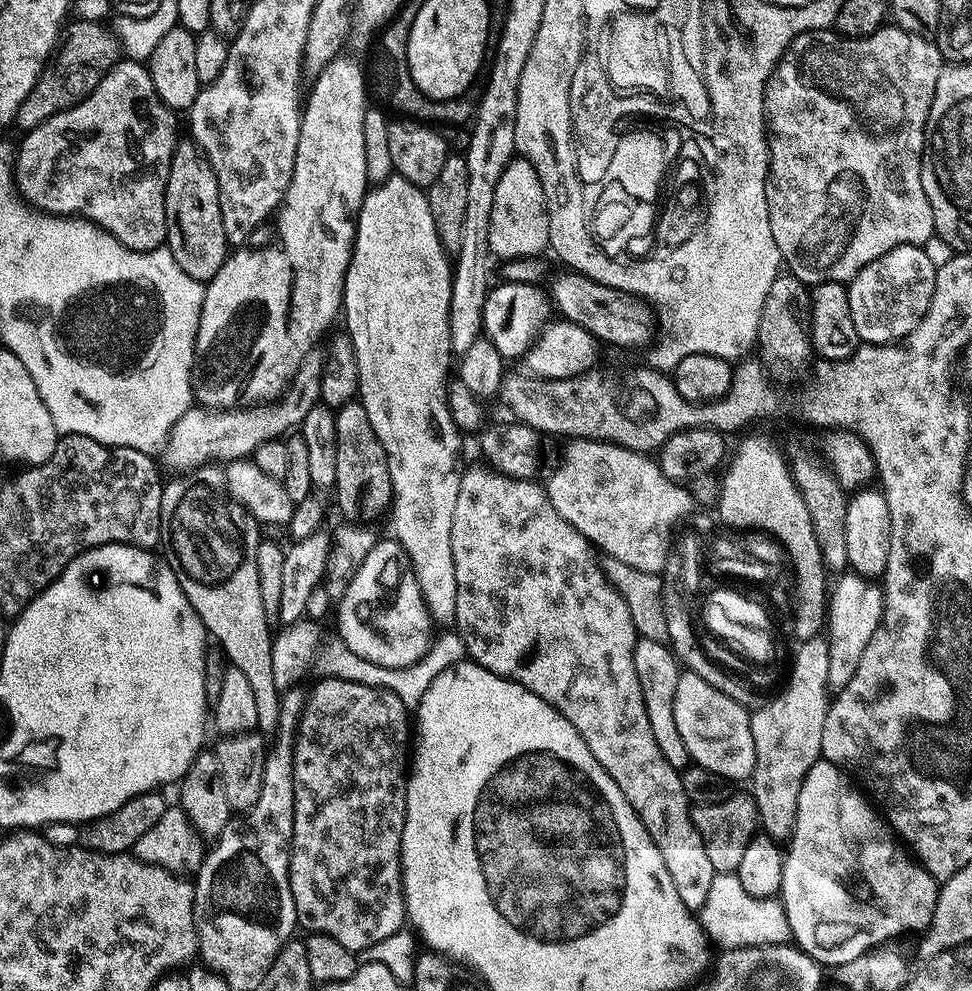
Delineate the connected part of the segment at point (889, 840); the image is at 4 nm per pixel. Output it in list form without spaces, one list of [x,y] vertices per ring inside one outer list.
[[[821,758],[817,760],[814,766],[810,766],[810,770],[802,782],[802,790],[798,790],[796,825],[786,844],[784,869],[782,870],[782,886],[780,887],[780,895],[778,897],[781,904],[784,905],[786,918],[789,920],[791,939],[794,941],[795,947],[799,948],[801,952],[805,952],[807,956],[815,958],[817,964],[821,966],[827,966],[827,964],[832,964],[831,966],[845,964],[853,958],[854,949],[852,949],[852,944],[864,944],[860,946],[880,946],[885,942],[895,941],[892,939],[895,936],[902,935],[903,932],[923,933],[924,929],[928,927],[929,922],[932,920],[937,891],[938,881],[919,862],[909,855],[905,845],[894,835],[883,815],[869,803],[863,791],[853,787],[849,777],[845,775],[837,764],[832,764],[829,760]]]

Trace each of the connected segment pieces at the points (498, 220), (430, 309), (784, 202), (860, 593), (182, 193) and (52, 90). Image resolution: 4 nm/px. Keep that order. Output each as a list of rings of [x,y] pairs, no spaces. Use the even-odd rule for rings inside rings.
[[[513,158],[502,170],[498,186],[494,190],[494,210],[490,210],[489,253],[499,256],[536,256],[549,247],[550,222],[546,194],[542,182],[530,161]]]
[[[395,174],[381,181],[380,184],[369,187],[356,216],[356,241],[352,243],[352,260],[346,270],[344,279],[344,303],[342,305],[342,324],[346,327],[346,334],[354,346],[354,354],[358,362],[358,382],[360,391],[358,403],[366,410],[366,418],[370,418],[370,426],[374,426],[374,434],[378,434],[378,442],[384,447],[383,455],[388,456],[386,475],[392,483],[392,528],[394,538],[406,550],[412,563],[418,584],[427,602],[429,612],[435,623],[440,626],[452,626],[456,622],[458,610],[458,582],[454,582],[454,554],[450,546],[450,530],[454,526],[454,506],[458,506],[458,486],[462,475],[460,468],[460,437],[462,432],[457,428],[454,418],[451,417],[447,404],[447,392],[450,379],[448,367],[453,367],[454,353],[450,342],[450,290],[452,289],[453,261],[449,253],[445,252],[442,242],[438,238],[438,230],[434,230],[434,218],[430,215],[430,206],[425,189],[406,182],[406,178]]]
[[[897,26],[879,28],[874,34],[857,40],[849,40],[835,31],[807,32],[786,49],[777,63],[764,91],[764,119],[768,130],[768,213],[770,230],[774,230],[774,242],[778,242],[780,259],[787,271],[806,285],[822,282],[838,282],[847,285],[868,263],[874,263],[890,250],[903,244],[924,245],[934,235],[936,223],[930,198],[922,190],[922,162],[926,147],[928,115],[934,102],[934,90],[938,86],[938,74],[942,67],[939,48],[927,35],[910,33]]]
[[[848,570],[840,581],[835,581],[830,592],[830,601],[826,614],[826,639],[830,650],[829,685],[833,689],[844,688],[850,678],[854,678],[854,670],[858,670],[858,662],[862,662],[862,654],[870,638],[874,638],[874,630],[884,617],[884,590],[875,579],[858,576]]]
[[[177,139],[164,201],[168,231],[166,247],[170,254],[174,254],[174,262],[178,262],[178,266],[182,266],[190,278],[201,282],[212,280],[228,259],[230,245],[222,226],[218,178],[214,178],[214,166],[210,166],[210,158],[206,158],[196,140]]]
[[[79,18],[67,25],[54,59],[38,78],[34,90],[30,90],[26,102],[22,102],[22,106],[18,108],[15,122],[17,129],[37,128],[42,126],[42,122],[46,122],[46,118],[73,108],[75,104],[81,104],[94,90],[94,86],[98,86],[104,75],[121,60],[120,37],[106,25],[107,23],[99,20]]]

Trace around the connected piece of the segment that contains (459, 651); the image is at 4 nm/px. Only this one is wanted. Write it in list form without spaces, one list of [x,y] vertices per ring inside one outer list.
[[[305,618],[296,620],[293,624],[285,625],[279,632],[275,633],[272,641],[272,657],[274,658],[274,686],[281,690],[295,688],[301,683],[300,678],[307,672],[312,664],[312,659],[320,652],[320,668],[325,677],[333,676],[342,682],[358,682],[358,686],[374,686],[378,690],[393,692],[402,698],[402,706],[410,710],[420,707],[426,690],[430,690],[430,682],[442,674],[450,666],[454,666],[459,660],[465,659],[466,653],[460,633],[455,630],[444,630],[435,637],[432,647],[427,655],[418,663],[409,668],[390,668],[378,666],[376,662],[366,662],[346,642],[339,638],[328,640],[320,648],[320,628],[317,621]]]

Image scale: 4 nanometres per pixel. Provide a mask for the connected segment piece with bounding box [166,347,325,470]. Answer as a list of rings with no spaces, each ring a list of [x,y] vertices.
[[[319,347],[312,348],[310,354],[302,358],[302,366],[298,366],[288,387],[275,400],[230,408],[188,408],[186,414],[172,427],[166,456],[177,464],[177,469],[190,470],[211,462],[251,457],[261,444],[287,437],[293,430],[299,429],[306,414],[310,414],[310,410],[314,410],[314,406],[321,403],[320,386],[324,373],[324,357]]]

